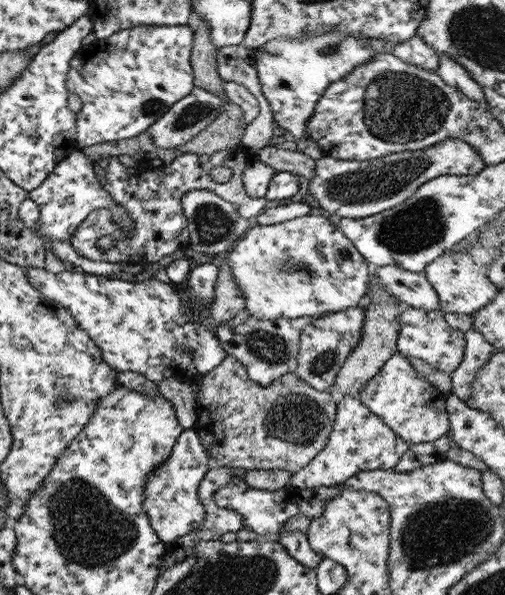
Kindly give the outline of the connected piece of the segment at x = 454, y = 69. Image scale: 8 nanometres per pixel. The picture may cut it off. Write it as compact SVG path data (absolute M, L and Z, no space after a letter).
M438 53L440 63L438 65L437 73L442 77L442 81L449 87L454 87L456 91L460 91L462 95L466 95L470 101L478 101L482 103L485 99L485 93L480 87L478 81L474 81L468 71L456 63L452 57Z

